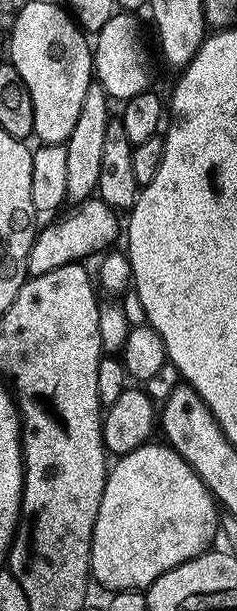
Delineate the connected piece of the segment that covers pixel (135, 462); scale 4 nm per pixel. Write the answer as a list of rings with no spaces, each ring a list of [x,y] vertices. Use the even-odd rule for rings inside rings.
[[[146,443],[135,451],[122,453],[116,458],[117,466],[108,470],[105,490],[93,528],[93,546],[89,567],[94,582],[106,585],[109,591],[122,589],[148,590],[159,575],[171,571],[178,563],[206,552],[205,528],[218,524],[218,506],[213,494],[200,476],[168,444]]]

